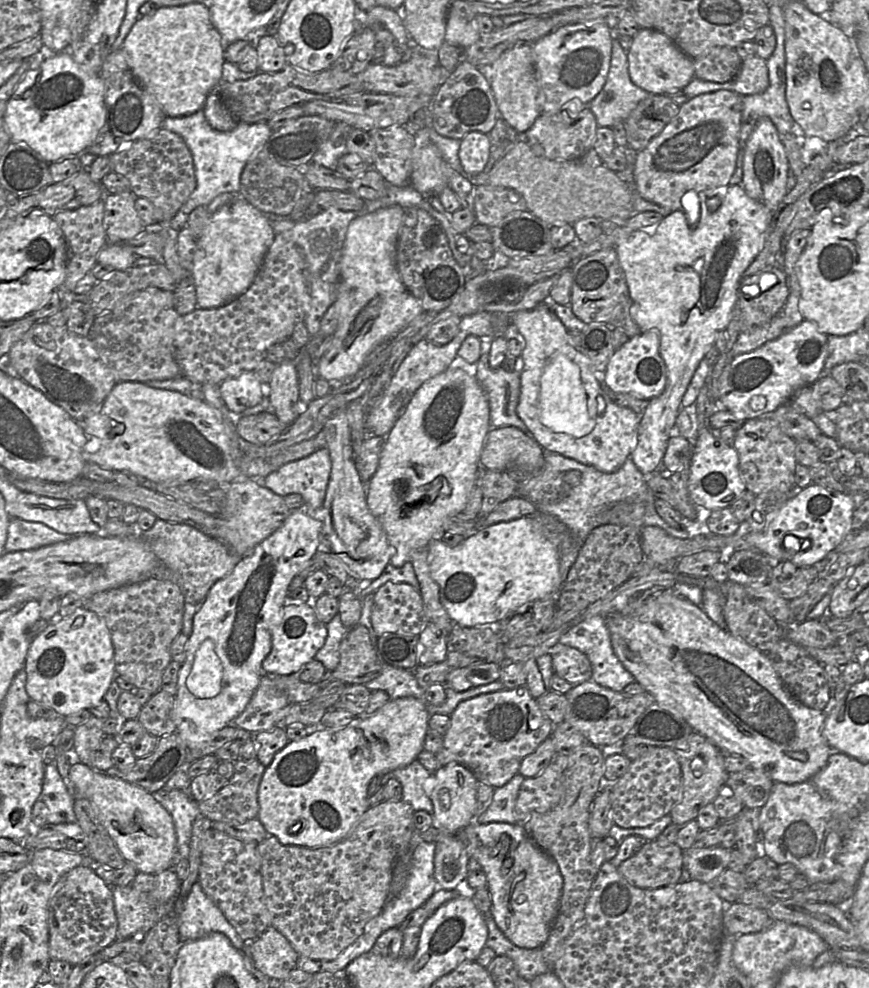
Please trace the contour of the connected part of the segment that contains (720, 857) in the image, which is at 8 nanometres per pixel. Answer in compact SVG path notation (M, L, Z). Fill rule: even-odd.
M722 847L691 848L683 851L683 865L692 880L711 884L726 869L730 862L730 851Z

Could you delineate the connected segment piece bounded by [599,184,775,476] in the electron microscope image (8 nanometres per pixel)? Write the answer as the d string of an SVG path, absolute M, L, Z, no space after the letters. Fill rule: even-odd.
M728 184L726 195L716 211L711 212L706 202L700 201L700 219L695 227L687 223L682 210L672 211L652 228L636 231L627 229L622 222L599 219L603 233L611 236L620 266L625 275L632 300L630 314L642 332L654 331L659 336L660 355L666 366L666 387L657 397L648 401L640 416L637 442L630 454L636 467L646 476L659 474L658 465L666 451L682 398L699 363L715 344L719 332L725 330L731 320L738 300L738 287L743 274L763 249L770 228L775 220L773 213L762 202L750 198L741 185Z

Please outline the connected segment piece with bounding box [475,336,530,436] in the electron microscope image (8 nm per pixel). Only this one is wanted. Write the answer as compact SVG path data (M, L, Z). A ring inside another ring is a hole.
M479 337L481 355L476 362L476 379L489 402L491 427L514 426L527 436L530 432L516 412L520 395L520 373L506 371L502 367L491 368L489 352L493 338Z

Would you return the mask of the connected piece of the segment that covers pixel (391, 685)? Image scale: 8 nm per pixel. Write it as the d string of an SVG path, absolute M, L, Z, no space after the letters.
M384 660L381 674L365 685L371 691L386 691L391 699L411 696L425 700L425 689L419 685L412 670L395 667Z

